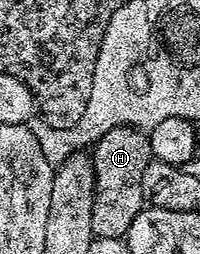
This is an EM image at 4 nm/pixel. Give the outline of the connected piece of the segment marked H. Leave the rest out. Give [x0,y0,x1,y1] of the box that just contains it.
[91,126,153,238]

